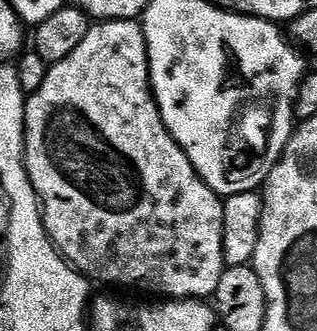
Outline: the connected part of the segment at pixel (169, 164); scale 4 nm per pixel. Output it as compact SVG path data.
M132 19L95 22L84 41L76 45L74 52L69 57L64 57L64 61L53 64L47 71L50 72L43 77L42 88L35 95L31 94L26 101L24 158L26 172L42 208L42 223L55 249L74 270L91 281L99 279L102 283L119 283L122 287L143 283L146 287L155 287L162 297L209 300L216 293L216 285L220 285L220 277L227 268L222 252L223 200L198 176L198 170L164 125L158 103L154 100L154 88L150 86L150 58L141 22Z

